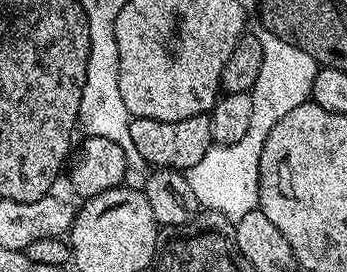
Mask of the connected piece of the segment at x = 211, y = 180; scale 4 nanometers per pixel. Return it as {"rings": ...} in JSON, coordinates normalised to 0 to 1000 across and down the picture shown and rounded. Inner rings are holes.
{"rings":[[[755,88],[738,92],[729,121],[741,132],[741,147],[752,147],[758,202],[752,206],[752,279],[741,279],[741,309],[718,338],[729,368],[729,426],[718,441],[718,485],[706,485],[706,500],[695,500],[683,529],[611,533],[608,551],[591,559],[591,574],[579,574],[579,588],[568,588],[568,603],[556,603],[556,618],[533,632],[545,662],[545,691],[556,691],[556,721],[568,721],[576,761],[597,779],[646,787],[651,801],[669,809],[706,794],[706,779],[746,768],[746,607],[752,544],[764,544],[764,500],[787,485],[787,467],[798,456],[798,441],[810,441],[810,426],[844,412],[844,397],[893,364],[902,294],[925,250],[919,232],[902,221],[902,206],[890,206],[890,191],[867,191],[867,176],[833,162],[833,147],[810,147],[810,132],[767,110]]]}

